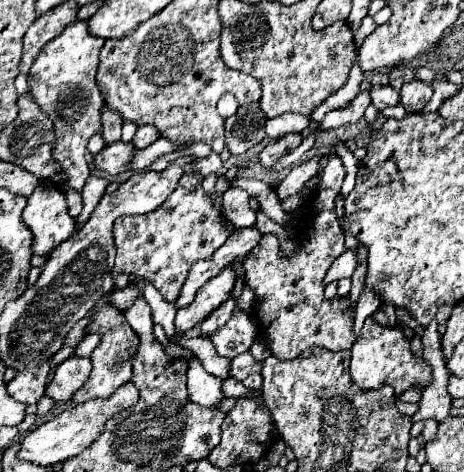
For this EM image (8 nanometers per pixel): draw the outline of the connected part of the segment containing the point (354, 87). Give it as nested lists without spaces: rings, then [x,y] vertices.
[[[355,63],[353,69],[351,69],[351,73],[349,73],[347,83],[345,83],[335,95],[331,95],[321,107],[317,107],[317,111],[310,116],[310,122],[317,122],[320,124],[329,111],[347,107],[347,103],[351,103],[351,101],[357,97],[359,87],[361,87],[361,81],[363,81],[363,71],[361,71],[359,63]]]

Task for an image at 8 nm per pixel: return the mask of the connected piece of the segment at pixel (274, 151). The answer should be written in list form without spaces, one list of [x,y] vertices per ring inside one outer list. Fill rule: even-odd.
[[[289,133],[289,135],[285,135],[285,137],[281,137],[281,139],[271,141],[271,143],[261,151],[259,163],[261,163],[263,167],[273,167],[283,155],[291,153],[293,149],[297,149],[297,147],[301,145],[301,141],[303,141],[303,137],[301,137],[299,133]]]

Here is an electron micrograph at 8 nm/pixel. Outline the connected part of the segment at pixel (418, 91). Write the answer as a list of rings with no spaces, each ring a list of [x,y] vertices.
[[[419,79],[405,83],[399,91],[399,99],[401,99],[401,105],[405,107],[407,115],[419,113],[425,107],[425,103],[431,99],[431,95],[433,95],[431,83],[425,83]]]

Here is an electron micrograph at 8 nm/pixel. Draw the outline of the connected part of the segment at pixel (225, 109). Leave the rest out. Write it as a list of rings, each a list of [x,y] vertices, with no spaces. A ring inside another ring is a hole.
[[[223,97],[223,99],[217,103],[217,111],[219,111],[219,115],[221,115],[223,119],[235,115],[237,109],[239,109],[239,103],[235,101],[235,97]]]

